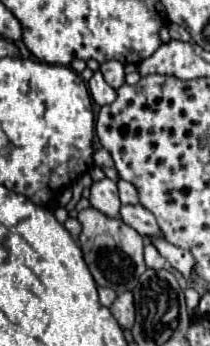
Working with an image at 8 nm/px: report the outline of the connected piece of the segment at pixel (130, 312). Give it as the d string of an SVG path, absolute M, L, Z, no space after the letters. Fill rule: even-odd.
M123 292L121 296L117 296L117 300L111 304L111 314L115 316L115 320L119 322L121 328L131 328L135 322L135 308L133 308L133 294L131 292Z

